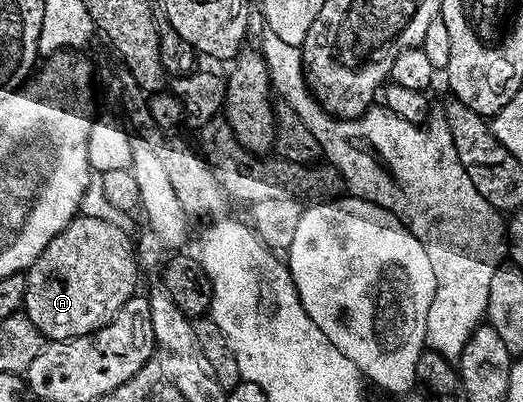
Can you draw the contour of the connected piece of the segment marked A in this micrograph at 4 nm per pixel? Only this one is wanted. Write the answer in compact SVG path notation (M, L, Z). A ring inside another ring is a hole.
M79 215L68 223L68 227L64 227L64 231L57 233L56 239L50 240L48 247L44 247L42 254L34 258L34 262L28 266L25 274L24 312L28 315L28 319L32 319L32 323L36 323L36 327L42 332L43 338L47 342L67 341L73 337L88 335L92 331L104 327L116 315L116 311L120 311L120 307L124 307L124 303L128 303L128 299L135 296L137 289L134 288L138 285L138 261L134 258L134 245L130 242L129 235L116 222L105 221L102 217L85 217L85 215Z

